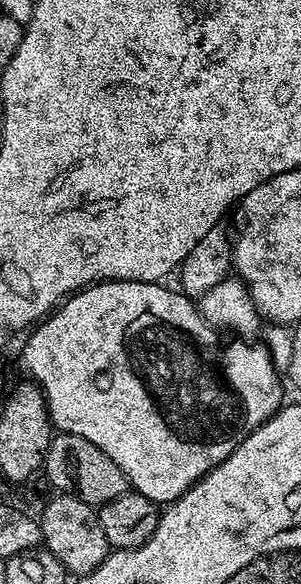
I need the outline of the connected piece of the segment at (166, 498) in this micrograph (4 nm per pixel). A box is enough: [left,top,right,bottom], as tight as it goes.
[20,279,285,505]

